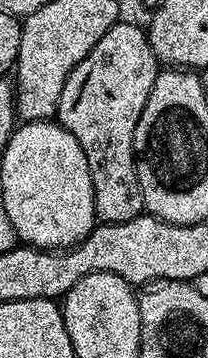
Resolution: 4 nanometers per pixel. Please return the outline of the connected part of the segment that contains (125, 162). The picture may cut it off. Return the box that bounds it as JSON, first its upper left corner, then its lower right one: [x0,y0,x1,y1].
[57,21,160,223]

